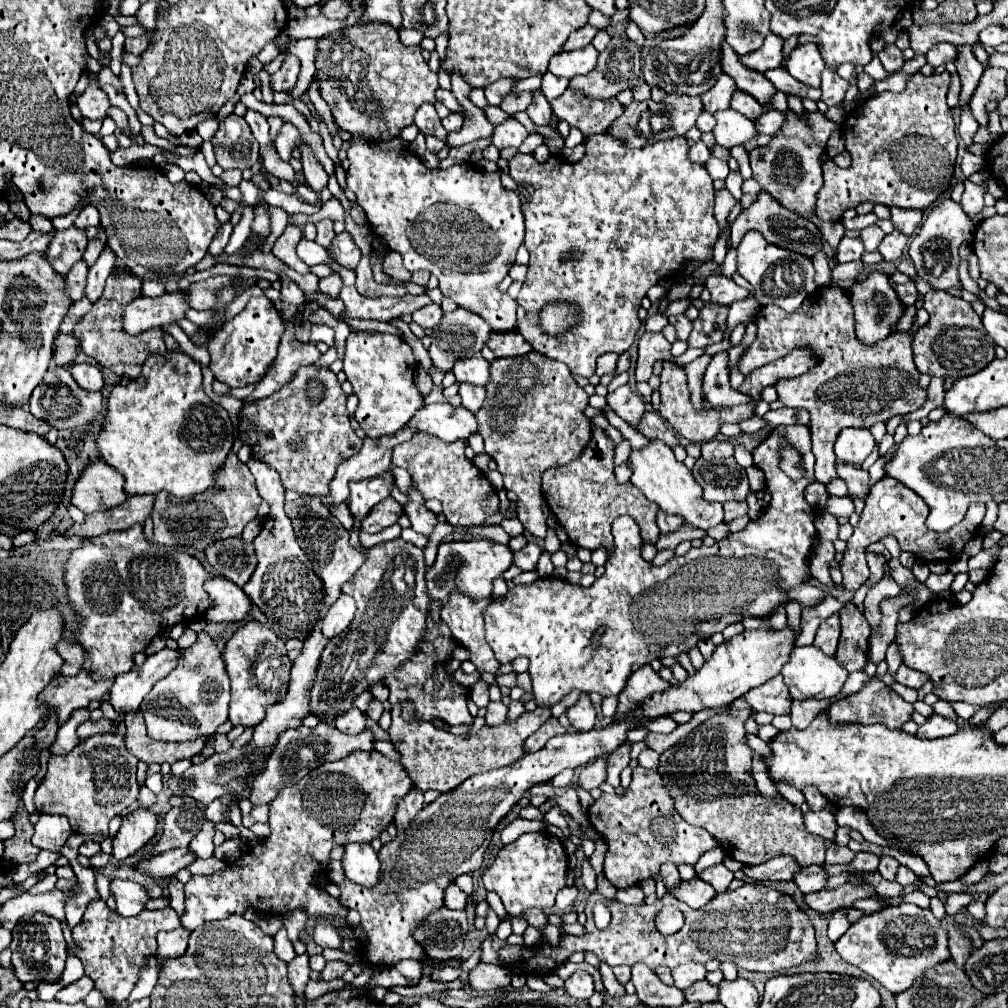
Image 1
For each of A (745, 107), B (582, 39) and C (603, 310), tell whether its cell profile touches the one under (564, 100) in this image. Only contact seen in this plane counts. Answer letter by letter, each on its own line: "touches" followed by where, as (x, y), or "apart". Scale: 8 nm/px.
A: apart
B: apart
C: touches (595, 134)

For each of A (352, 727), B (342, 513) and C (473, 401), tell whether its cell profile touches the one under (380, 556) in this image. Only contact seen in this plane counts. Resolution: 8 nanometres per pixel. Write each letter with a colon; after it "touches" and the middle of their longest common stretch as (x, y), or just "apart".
A: touches (341, 713)
B: apart
C: apart

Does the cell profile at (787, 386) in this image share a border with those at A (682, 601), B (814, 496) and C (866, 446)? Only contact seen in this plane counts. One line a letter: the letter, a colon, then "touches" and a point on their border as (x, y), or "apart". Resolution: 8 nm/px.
A: touches (811, 452)
B: touches (819, 483)
C: touches (841, 431)

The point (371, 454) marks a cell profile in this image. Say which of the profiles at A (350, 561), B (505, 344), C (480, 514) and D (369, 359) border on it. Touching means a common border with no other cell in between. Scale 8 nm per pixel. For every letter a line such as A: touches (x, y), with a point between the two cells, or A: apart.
A: touches (322, 503)
B: apart
C: touches (400, 443)
D: touches (386, 434)

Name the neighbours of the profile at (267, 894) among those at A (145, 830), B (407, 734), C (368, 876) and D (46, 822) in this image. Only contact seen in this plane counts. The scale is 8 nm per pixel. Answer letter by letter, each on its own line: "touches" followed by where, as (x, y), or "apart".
A: apart
B: touches (407, 772)
C: touches (356, 842)
D: apart

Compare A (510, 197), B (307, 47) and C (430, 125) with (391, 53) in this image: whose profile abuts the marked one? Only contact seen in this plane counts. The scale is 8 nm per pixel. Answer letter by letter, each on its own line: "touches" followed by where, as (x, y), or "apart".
A: touches (365, 135)
B: touches (314, 57)
C: touches (419, 107)

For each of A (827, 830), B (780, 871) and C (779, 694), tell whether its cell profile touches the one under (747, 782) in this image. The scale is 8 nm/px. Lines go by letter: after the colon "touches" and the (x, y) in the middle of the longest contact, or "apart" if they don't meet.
A: touches (809, 831)
B: touches (773, 857)
C: touches (749, 704)

